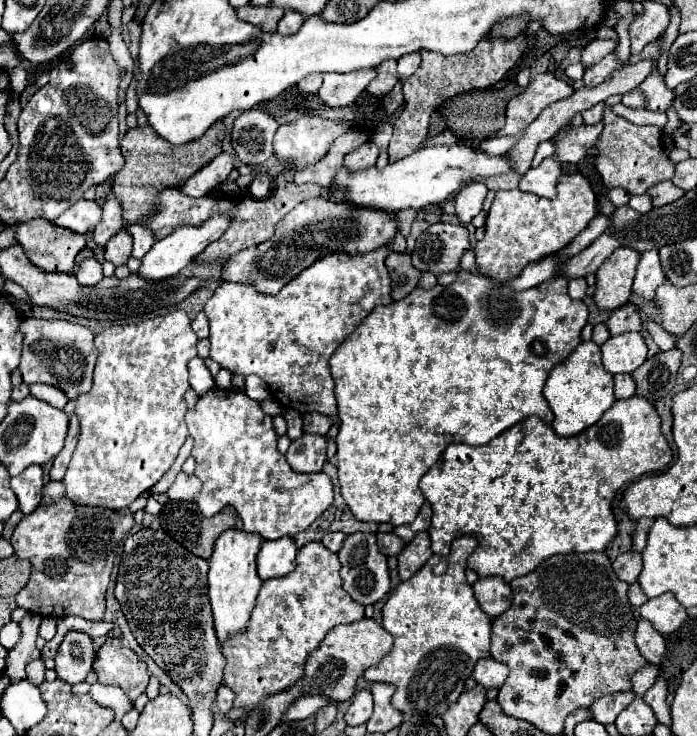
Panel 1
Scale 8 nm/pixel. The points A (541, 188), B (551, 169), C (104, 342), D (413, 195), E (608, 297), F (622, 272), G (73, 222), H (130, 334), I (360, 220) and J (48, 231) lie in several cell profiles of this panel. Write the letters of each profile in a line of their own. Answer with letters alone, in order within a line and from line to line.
A B
C H
D
E F
G
I
J

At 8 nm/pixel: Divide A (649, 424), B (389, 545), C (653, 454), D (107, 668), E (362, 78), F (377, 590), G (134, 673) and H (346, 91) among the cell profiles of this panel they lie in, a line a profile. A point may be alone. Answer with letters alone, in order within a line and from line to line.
A C
B
D G
E H
F

